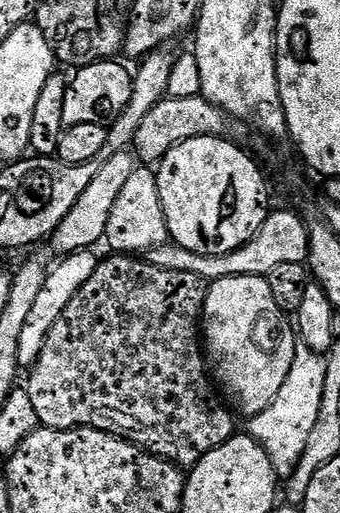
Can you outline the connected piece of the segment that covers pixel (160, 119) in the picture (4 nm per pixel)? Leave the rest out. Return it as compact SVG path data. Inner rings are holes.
M201 95L192 98L167 98L156 106L152 106L148 118L140 122L140 130L136 130L132 148L143 165L154 166L165 158L168 150L180 146L180 142L188 142L188 138L205 136L225 137L230 127L232 127L232 121L226 112L205 100Z

